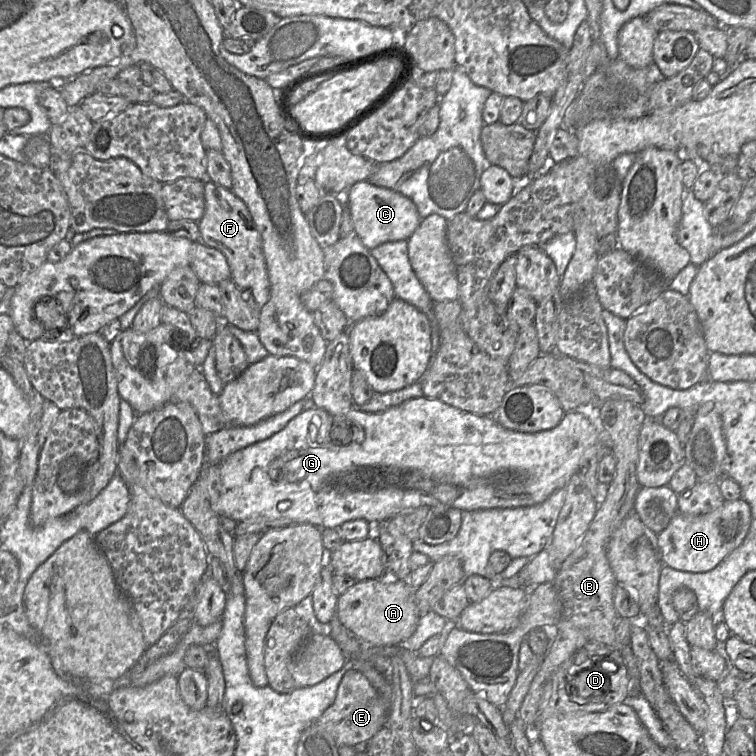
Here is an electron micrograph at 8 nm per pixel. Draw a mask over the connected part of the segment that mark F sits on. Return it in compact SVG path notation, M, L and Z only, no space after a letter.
M206 182L204 188L205 212L200 221L200 240L209 247L221 251L227 259L231 279L240 290L250 291L259 307L270 297L270 283L262 250L261 236L246 204L227 189L214 182Z

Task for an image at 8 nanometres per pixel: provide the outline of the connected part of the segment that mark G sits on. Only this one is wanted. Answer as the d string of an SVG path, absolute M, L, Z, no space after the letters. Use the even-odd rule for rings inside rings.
M425 396L409 399L398 406L389 408L379 413L368 413L358 407L353 407L345 414L333 415L321 408L303 410L300 414L288 422L285 428L271 437L240 449L222 460L218 464L207 464L202 468L202 477L206 479L206 488L209 494L210 506L220 517L227 517L236 522L241 522L254 516L264 516L274 519L287 519L292 524L308 523L320 529L339 528L347 521L364 519L375 525L392 519L398 513L420 506L427 506L431 509L435 507L453 507L461 511L474 511L491 508L513 508L532 506L545 501L555 490L564 488L570 478L578 473L578 466L583 452L592 445L604 444L603 432L598 427L596 419L588 415L587 412L569 411L564 414L559 424L548 430L525 433L504 428L497 423L493 416L480 416L465 410L448 405L443 401L431 399ZM348 425L346 439L342 438L339 431L337 438L341 442L331 438L333 426ZM362 427L364 431L363 441L357 441L357 430ZM284 457L283 462L270 471L271 464L278 458Z

